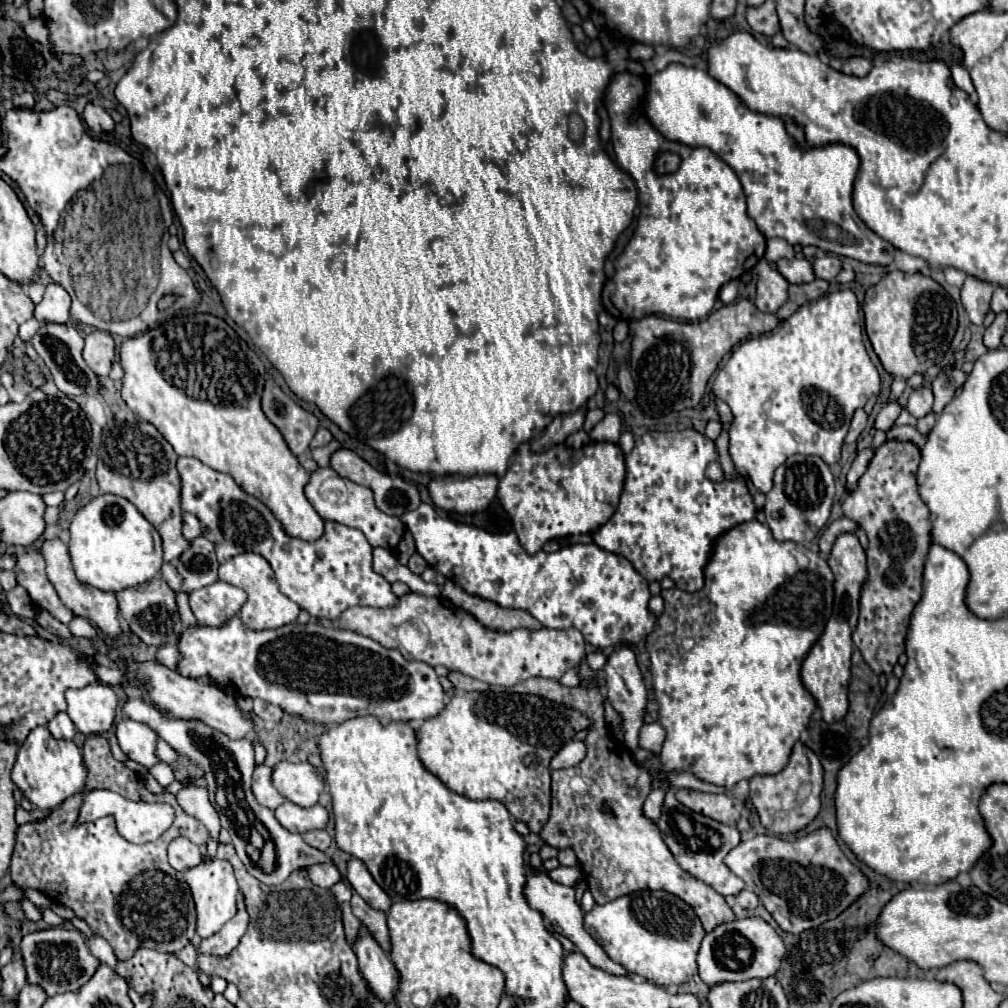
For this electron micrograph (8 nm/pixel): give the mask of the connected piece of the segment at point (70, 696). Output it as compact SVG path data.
M95 681L81 689L67 689L65 701L67 701L67 715L83 735L97 735L111 729L117 711L117 697L109 685L101 685L99 681Z

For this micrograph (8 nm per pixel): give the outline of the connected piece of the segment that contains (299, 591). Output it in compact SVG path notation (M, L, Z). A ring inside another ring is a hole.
M179 457L177 471L181 477L181 509L193 513L201 521L203 537L215 545L219 563L225 563L243 551L263 555L275 571L281 593L317 619L335 621L345 609L355 605L395 607L399 603L391 585L373 571L373 547L359 529L335 521L323 521L323 535L307 543L287 535L271 509L245 493L231 475L219 473L195 457Z

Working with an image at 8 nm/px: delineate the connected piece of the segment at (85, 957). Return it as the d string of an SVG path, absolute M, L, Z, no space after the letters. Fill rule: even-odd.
M51 927L45 931L29 933L21 941L21 957L27 969L27 981L43 985L49 997L79 989L83 983L91 979L91 975L99 967L99 961L91 955L85 937L77 929Z

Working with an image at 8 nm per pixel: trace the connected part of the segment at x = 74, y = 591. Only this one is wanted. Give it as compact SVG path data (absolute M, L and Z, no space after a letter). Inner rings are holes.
M45 539L43 545L41 545L41 555L43 555L45 563L47 563L47 577L53 583L53 587L55 587L59 599L63 601L63 605L69 607L75 615L87 617L105 635L117 639L119 633L121 633L121 627L119 627L119 621L117 621L117 597L115 597L115 593L107 593L107 591L97 589L97 587L81 583L75 577L67 545L61 539Z

